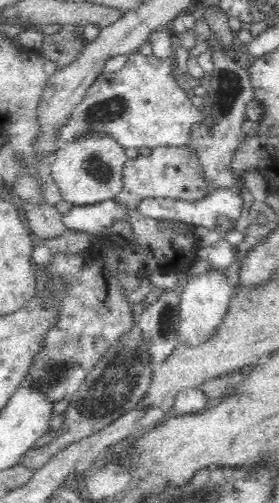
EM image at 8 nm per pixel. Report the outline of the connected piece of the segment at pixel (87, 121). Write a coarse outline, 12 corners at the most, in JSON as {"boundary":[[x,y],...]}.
{"boundary":[[128,54],[56,131],[187,146],[204,117],[167,59]]}

